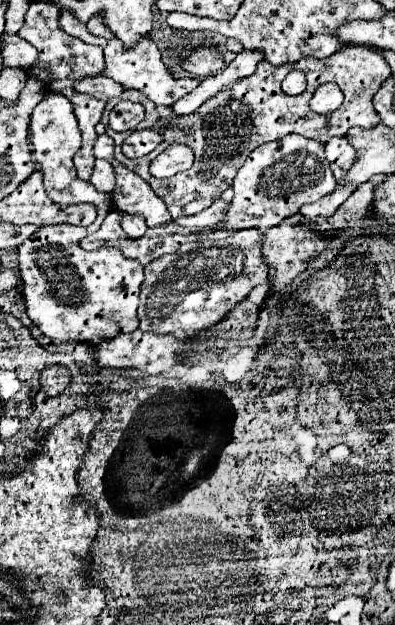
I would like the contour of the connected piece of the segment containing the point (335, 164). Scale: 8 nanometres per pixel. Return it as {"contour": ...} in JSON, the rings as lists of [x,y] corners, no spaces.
{"contour":[[[330,138],[326,144],[326,160],[330,162],[330,168],[338,180],[342,180],[352,164],[356,162],[356,150],[348,144],[348,140],[342,138]]]}

